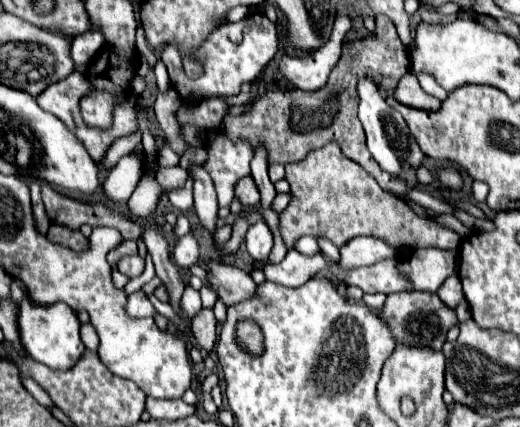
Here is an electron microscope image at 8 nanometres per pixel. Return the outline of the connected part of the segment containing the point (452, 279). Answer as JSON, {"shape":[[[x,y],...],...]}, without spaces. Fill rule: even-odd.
{"shape":[[[458,275],[448,277],[437,291],[438,296],[448,306],[455,310],[458,304],[464,299],[462,284]]]}

